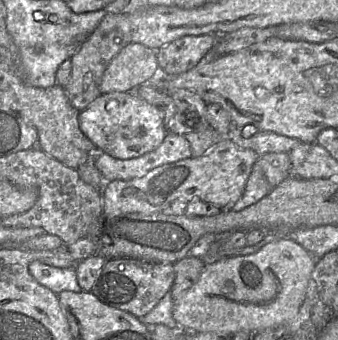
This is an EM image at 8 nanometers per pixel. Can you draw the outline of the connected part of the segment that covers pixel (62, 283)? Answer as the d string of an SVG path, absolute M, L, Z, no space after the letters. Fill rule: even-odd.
M34 260L30 262L28 269L38 283L56 294L62 291L82 291L78 284L75 266L58 268Z

